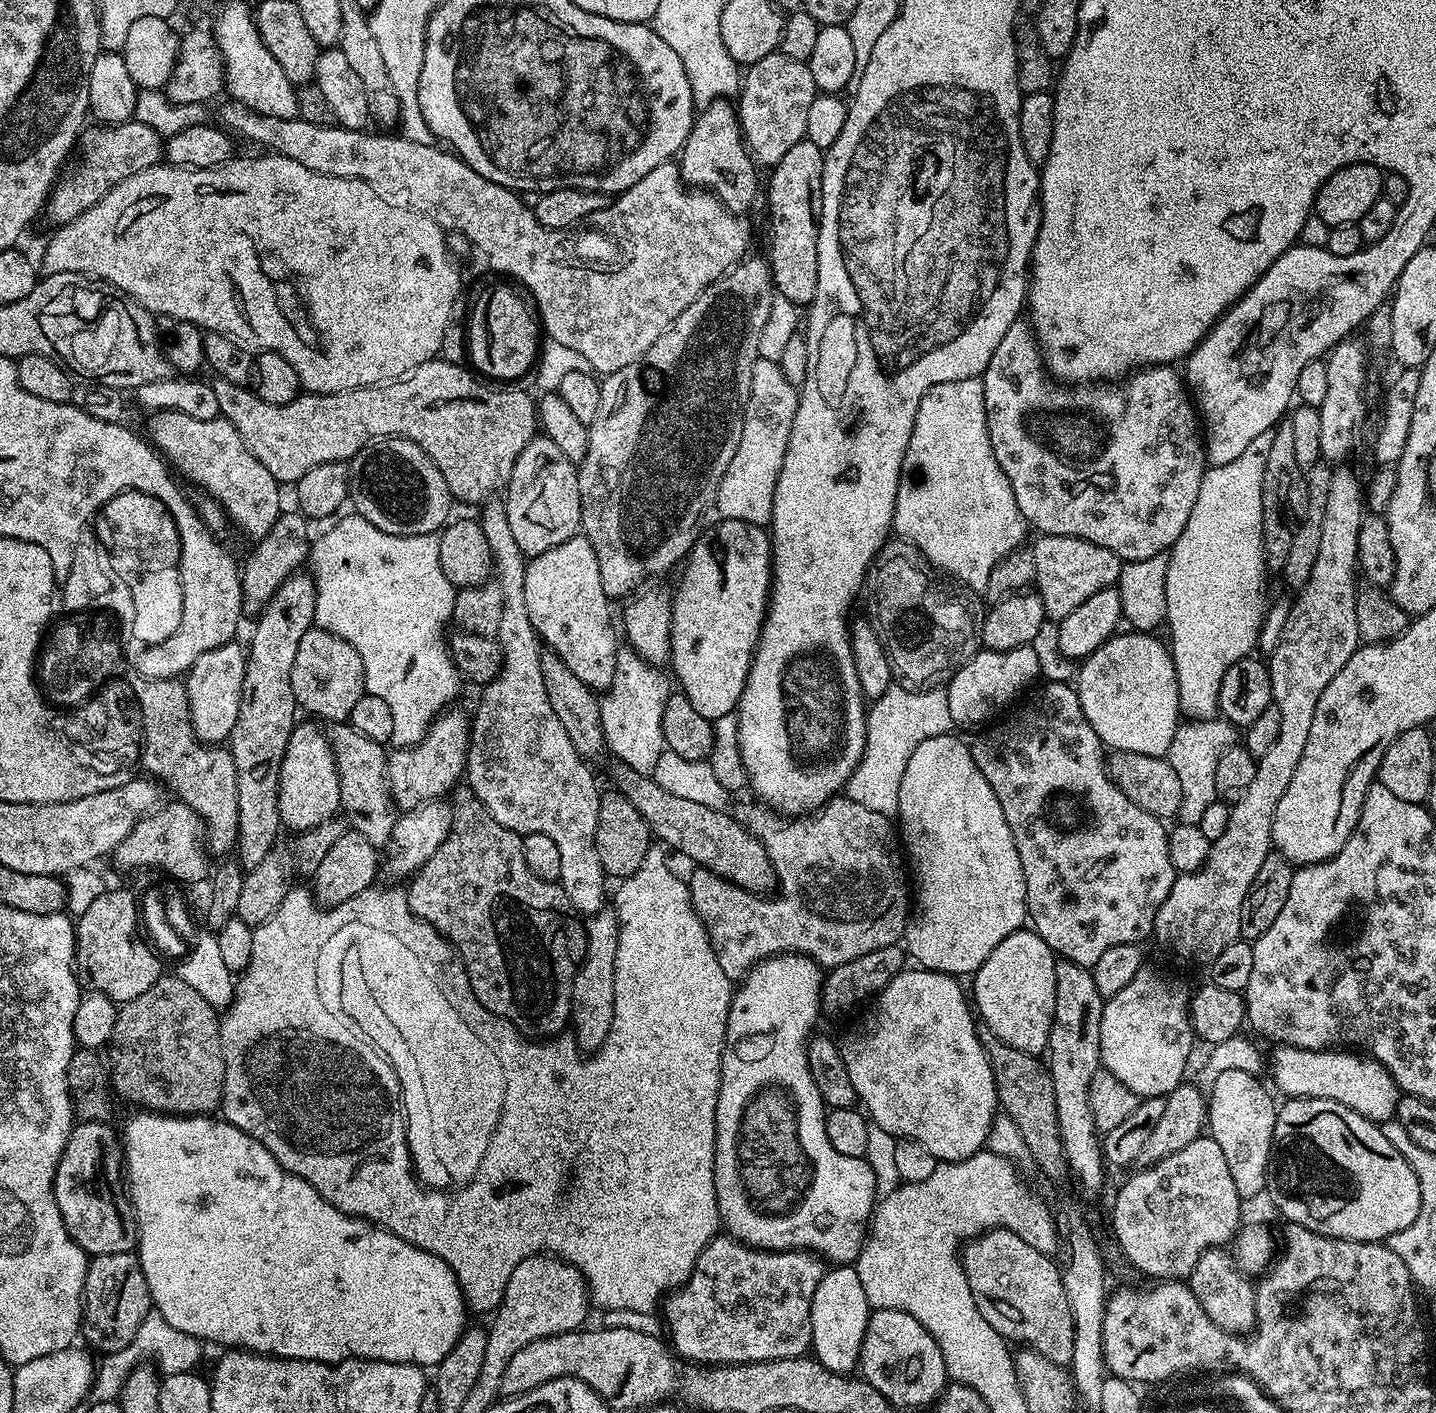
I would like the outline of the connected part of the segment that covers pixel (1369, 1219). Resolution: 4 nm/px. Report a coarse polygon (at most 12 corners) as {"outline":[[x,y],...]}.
{"outline":[[1333,1100],[1276,1114],[1287,1223],[1384,1242],[1420,1213],[1380,1125]]}

